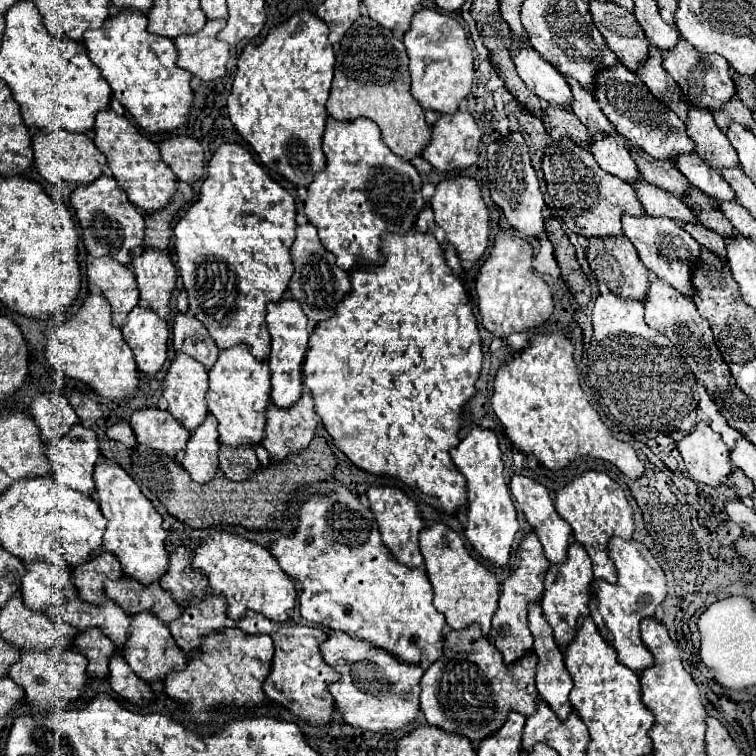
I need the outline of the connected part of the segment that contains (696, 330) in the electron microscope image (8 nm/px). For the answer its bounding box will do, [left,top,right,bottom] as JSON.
[645,278,733,400]

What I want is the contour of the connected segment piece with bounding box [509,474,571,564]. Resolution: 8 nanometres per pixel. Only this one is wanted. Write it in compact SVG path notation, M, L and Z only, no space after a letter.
M513 474L511 476L511 482L509 482L509 488L511 488L511 494L515 498L515 504L517 508L525 514L525 518L529 520L529 524L533 526L533 530L537 532L541 544L543 544L543 550L545 550L545 556L549 562L553 564L559 564L559 562L565 562L565 554L567 554L567 546L569 546L569 534L571 534L571 526L567 526L567 522L559 516L559 512L555 510L553 506L553 500L549 496L549 490L539 484L537 480L531 480L523 474Z

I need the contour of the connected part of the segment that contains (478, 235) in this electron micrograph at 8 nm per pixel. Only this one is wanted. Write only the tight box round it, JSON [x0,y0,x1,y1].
[429,176,489,264]

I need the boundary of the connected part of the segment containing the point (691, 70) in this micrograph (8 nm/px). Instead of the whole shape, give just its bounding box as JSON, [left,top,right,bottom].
[663,40,737,110]

